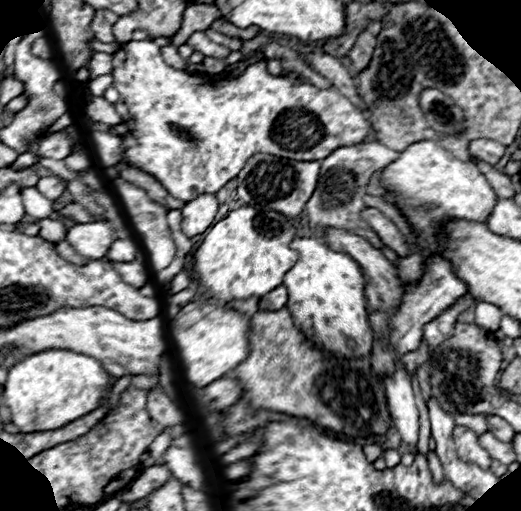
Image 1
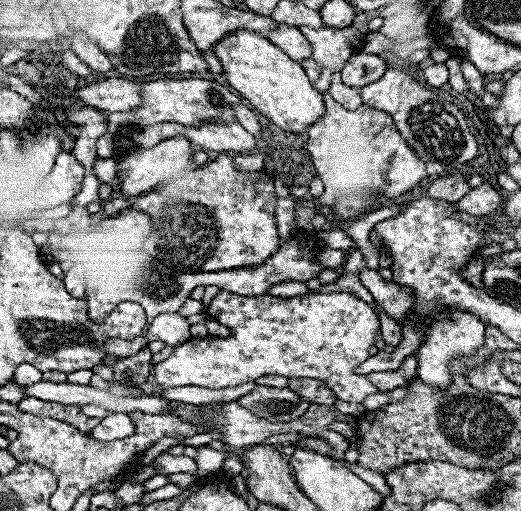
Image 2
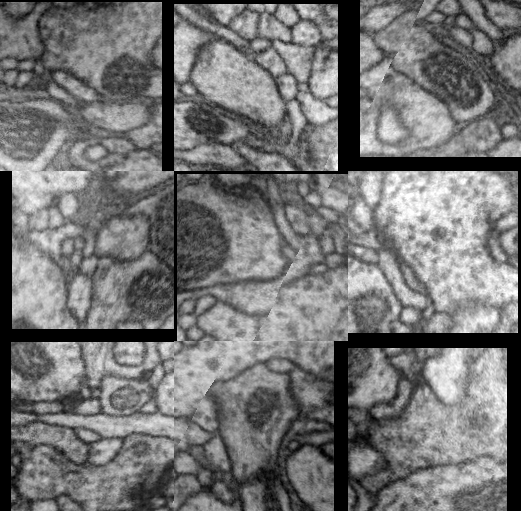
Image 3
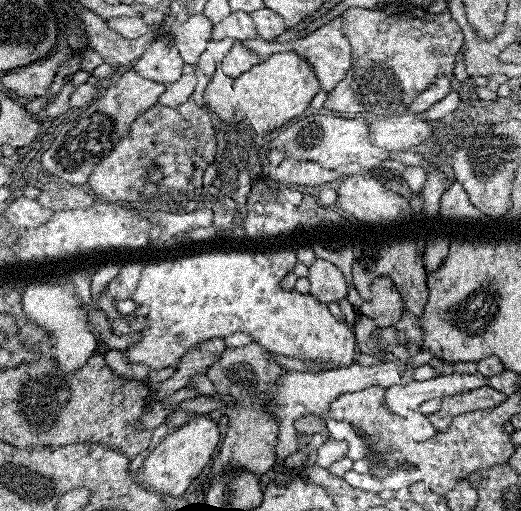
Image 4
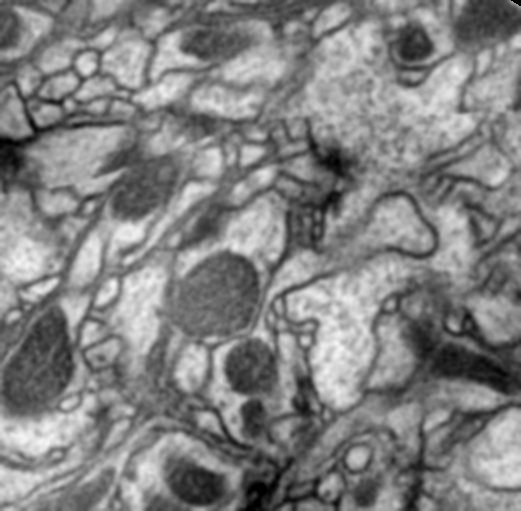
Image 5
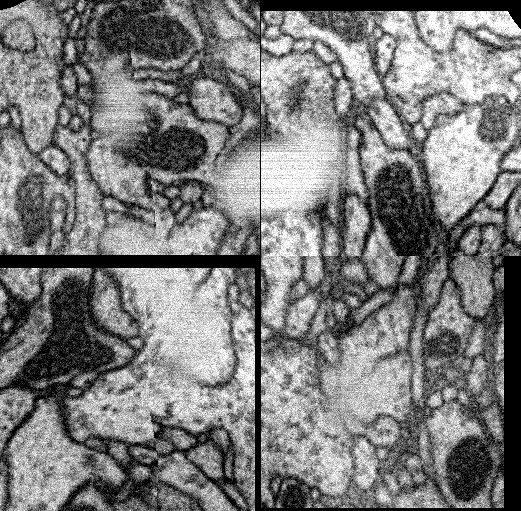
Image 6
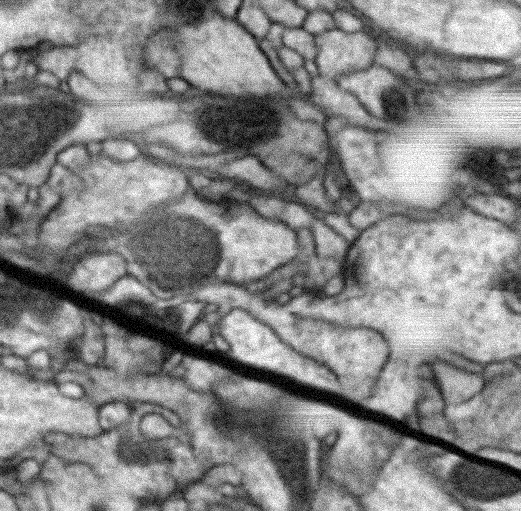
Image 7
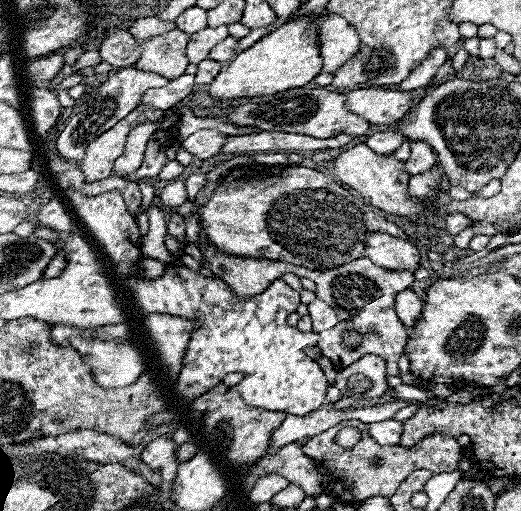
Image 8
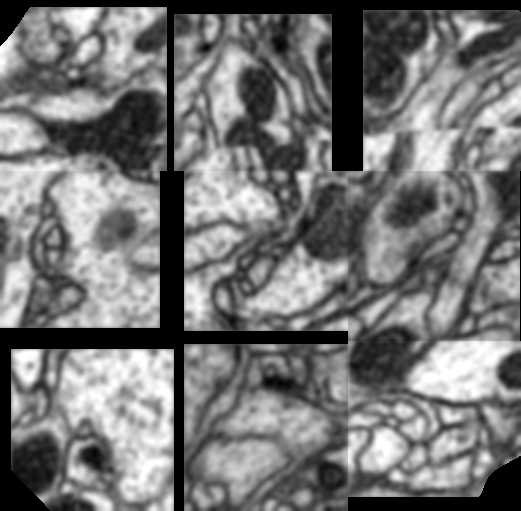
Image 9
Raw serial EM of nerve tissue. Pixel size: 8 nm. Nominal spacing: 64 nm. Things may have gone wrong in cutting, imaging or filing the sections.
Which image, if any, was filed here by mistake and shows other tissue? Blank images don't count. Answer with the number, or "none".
1

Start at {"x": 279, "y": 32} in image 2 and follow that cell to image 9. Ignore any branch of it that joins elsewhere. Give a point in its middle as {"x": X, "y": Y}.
{"x": 401, "y": 409}

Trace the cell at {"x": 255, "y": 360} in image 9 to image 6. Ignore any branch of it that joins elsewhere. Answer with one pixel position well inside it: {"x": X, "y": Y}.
{"x": 327, "y": 345}

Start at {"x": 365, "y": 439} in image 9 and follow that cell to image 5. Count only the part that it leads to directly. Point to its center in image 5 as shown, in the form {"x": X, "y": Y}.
{"x": 198, "y": 46}

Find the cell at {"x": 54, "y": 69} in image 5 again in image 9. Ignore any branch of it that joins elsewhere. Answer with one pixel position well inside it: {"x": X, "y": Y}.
{"x": 456, "y": 473}

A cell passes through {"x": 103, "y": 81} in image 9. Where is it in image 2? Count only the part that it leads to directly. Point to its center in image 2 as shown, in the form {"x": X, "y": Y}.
{"x": 82, "y": 463}

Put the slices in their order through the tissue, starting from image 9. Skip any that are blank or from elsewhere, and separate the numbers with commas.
9, 6, 7, 5, 8, 3, 4, 2

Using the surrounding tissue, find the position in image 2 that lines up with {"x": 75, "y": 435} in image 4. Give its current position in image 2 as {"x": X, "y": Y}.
{"x": 442, "y": 453}

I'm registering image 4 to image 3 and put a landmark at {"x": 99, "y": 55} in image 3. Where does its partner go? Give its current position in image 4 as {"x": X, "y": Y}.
{"x": 405, "y": 65}

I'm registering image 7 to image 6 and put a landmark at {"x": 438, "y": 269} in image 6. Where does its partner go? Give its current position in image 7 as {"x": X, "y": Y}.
{"x": 323, "y": 85}

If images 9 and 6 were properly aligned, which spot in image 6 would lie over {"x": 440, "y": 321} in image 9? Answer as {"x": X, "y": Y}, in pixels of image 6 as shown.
{"x": 401, "y": 145}

